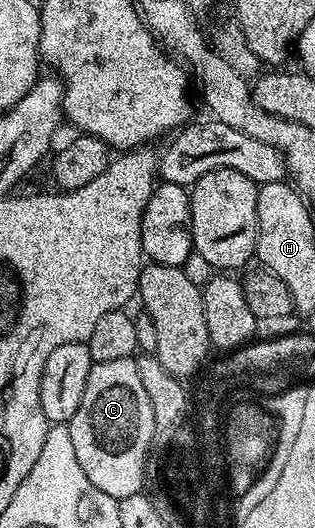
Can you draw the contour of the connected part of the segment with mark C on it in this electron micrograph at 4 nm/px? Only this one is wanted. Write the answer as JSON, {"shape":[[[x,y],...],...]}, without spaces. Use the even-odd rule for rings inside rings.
{"shape":[[[132,358],[93,362],[82,404],[67,427],[78,464],[94,488],[117,500],[145,489],[144,466],[153,449],[154,413]]]}

